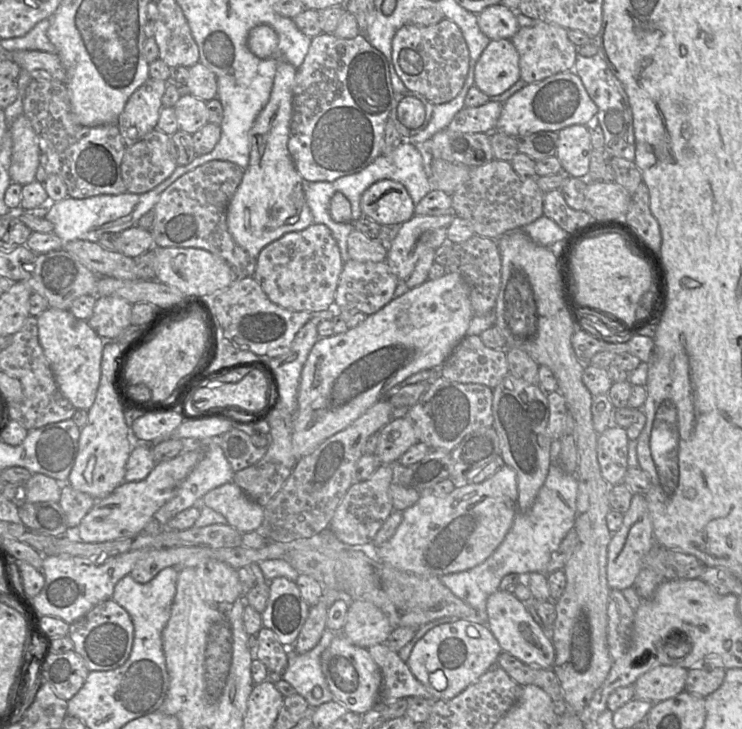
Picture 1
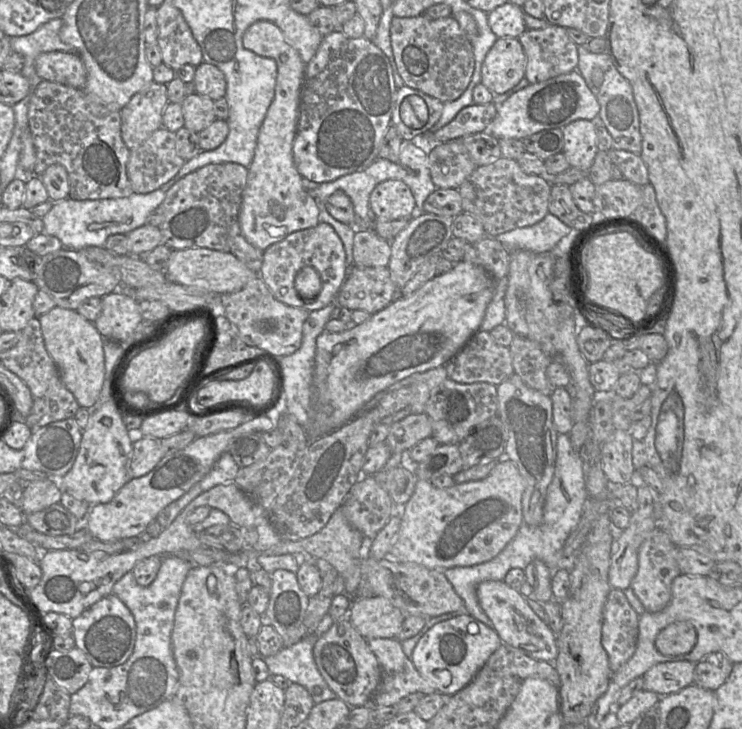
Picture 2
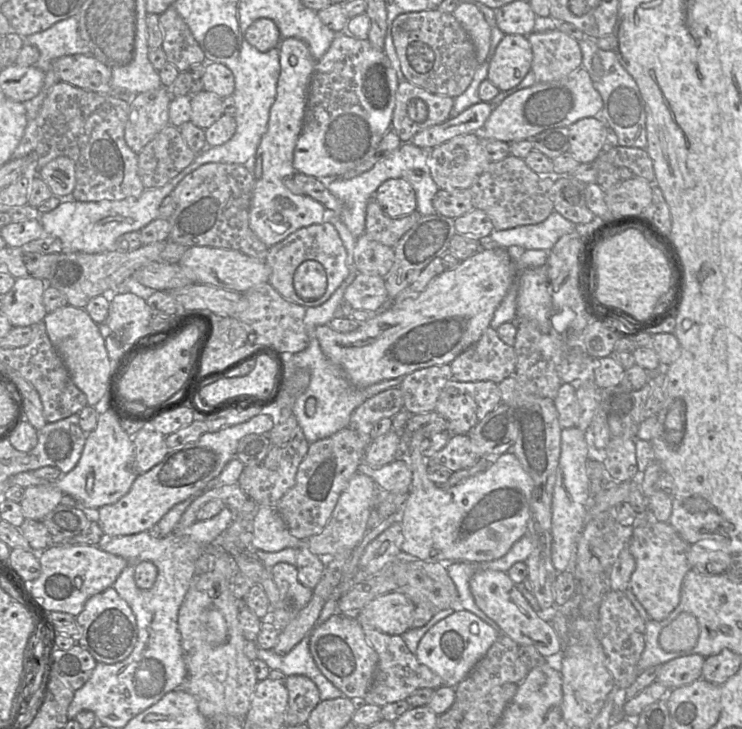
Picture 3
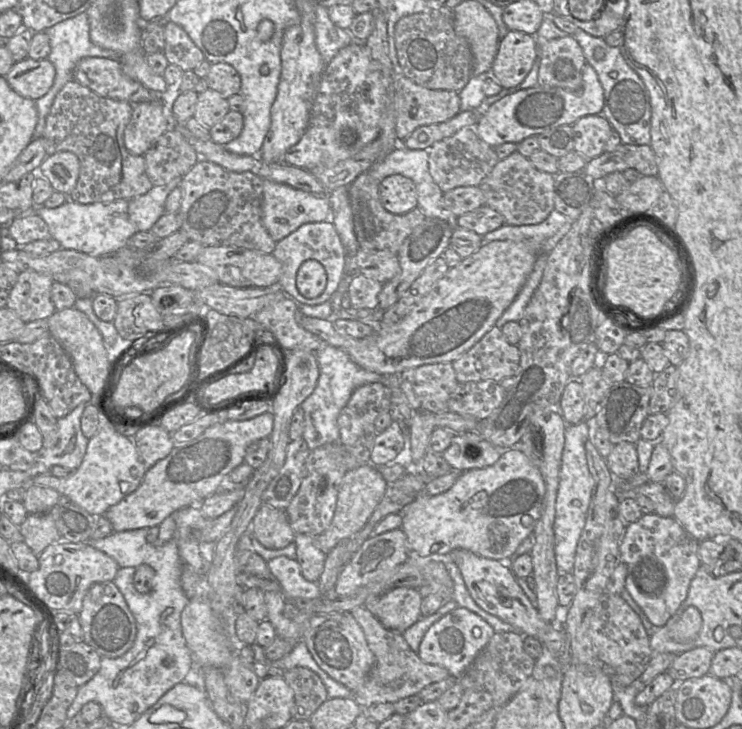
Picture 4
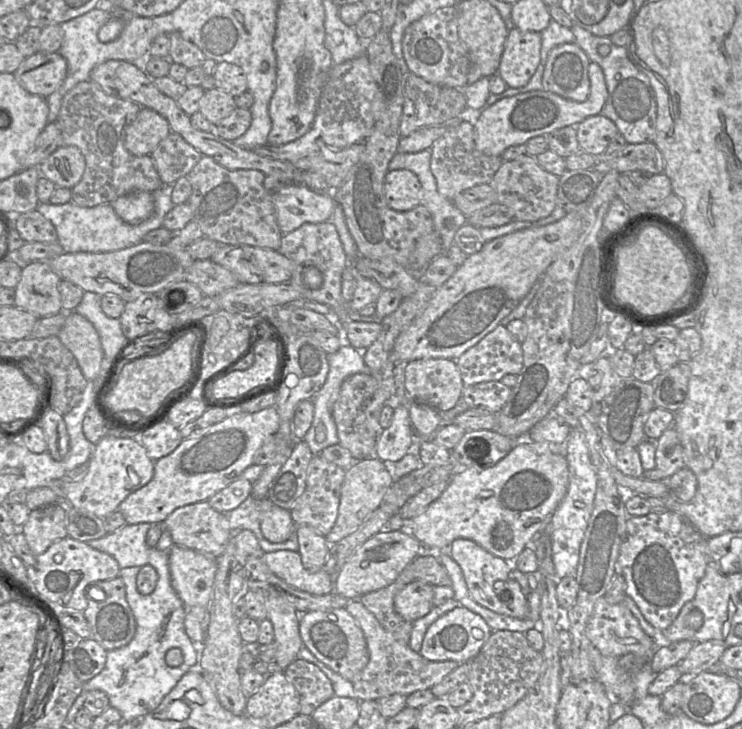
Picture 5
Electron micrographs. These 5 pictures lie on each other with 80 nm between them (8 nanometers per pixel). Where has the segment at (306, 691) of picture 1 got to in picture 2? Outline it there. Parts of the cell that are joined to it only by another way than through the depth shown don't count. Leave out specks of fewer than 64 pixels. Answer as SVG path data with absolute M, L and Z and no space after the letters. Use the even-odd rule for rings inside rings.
M327 613L313 633L289 647L282 647L273 656L263 658L271 675L282 675L292 683L304 686L315 704L338 698L321 675L313 655L316 642L333 624L332 617ZM317 686L322 689L321 695L315 695L313 691Z

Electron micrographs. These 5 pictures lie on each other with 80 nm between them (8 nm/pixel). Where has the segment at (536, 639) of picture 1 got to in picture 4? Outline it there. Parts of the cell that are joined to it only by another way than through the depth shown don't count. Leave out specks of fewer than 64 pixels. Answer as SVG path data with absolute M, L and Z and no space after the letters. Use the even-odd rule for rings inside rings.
M456 549L449 555L460 569L466 587L479 607L513 625L524 636L537 638L544 647L557 655L567 637L567 633L564 630L556 630L552 623L541 618L536 606L519 586L517 577L511 570L513 558L495 560L482 557L465 549Z

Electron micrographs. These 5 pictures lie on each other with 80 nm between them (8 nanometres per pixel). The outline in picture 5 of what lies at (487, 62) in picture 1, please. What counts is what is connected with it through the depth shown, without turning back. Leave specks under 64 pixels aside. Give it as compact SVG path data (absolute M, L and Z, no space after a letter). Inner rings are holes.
M516 27L508 32L498 75L509 88L525 86L535 73L541 59L540 33Z

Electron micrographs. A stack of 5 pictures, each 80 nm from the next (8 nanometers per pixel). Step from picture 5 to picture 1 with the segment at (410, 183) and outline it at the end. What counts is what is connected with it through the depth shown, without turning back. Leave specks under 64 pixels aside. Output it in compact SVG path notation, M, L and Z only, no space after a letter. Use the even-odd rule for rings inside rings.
M384 179L364 191L360 208L363 217L382 226L400 226L414 216L415 205L401 183Z

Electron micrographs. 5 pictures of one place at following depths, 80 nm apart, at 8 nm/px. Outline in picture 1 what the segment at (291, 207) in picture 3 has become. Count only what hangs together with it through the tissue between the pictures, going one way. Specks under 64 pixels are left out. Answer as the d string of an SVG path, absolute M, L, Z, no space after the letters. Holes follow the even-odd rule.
M260 24L249 32L247 46L251 52L261 59L276 58L278 66L269 101L249 132L249 165L227 209L229 233L255 259L268 244L314 223L305 199L306 184L309 182L298 173L288 150L297 68L278 56L278 45L278 34L270 25Z

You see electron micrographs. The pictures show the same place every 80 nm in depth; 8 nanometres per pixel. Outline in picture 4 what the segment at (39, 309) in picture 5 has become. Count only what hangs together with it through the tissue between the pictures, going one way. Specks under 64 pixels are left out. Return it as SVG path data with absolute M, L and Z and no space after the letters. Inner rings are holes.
M34 270L19 272L17 281L9 291L6 307L13 310L25 323L49 318L55 311L51 300L54 280Z

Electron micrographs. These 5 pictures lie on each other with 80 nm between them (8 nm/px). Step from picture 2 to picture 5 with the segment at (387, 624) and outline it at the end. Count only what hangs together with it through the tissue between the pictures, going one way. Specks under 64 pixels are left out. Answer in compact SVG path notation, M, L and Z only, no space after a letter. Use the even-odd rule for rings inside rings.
M415 580L395 595L394 608L404 620L414 623L434 608L433 597L433 585Z

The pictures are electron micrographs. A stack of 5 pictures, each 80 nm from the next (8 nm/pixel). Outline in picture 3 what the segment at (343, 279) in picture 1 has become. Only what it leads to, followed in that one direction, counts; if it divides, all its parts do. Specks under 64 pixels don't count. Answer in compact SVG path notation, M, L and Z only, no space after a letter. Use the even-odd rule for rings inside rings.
M358 273L346 288L343 299L354 310L367 310L378 313L381 306L389 299L385 278L378 275Z

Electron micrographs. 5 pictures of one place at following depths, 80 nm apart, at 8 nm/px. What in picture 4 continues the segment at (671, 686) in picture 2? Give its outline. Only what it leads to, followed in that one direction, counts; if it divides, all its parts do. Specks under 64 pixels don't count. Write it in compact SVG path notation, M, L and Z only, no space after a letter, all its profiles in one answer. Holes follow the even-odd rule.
M697 647L678 654L666 671L676 683L698 678L709 673L714 652L705 647Z

